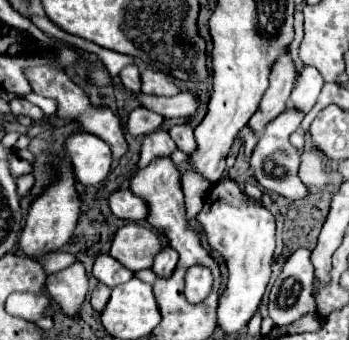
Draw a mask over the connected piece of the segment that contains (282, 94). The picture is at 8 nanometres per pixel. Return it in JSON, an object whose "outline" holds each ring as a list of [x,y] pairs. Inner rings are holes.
{"outline":[[[286,51],[272,65],[270,87],[266,89],[256,113],[248,121],[248,127],[254,133],[260,133],[270,119],[280,115],[288,107],[288,99],[290,99],[290,93],[294,89],[294,83],[296,83],[296,67],[294,67],[290,51]]]}

